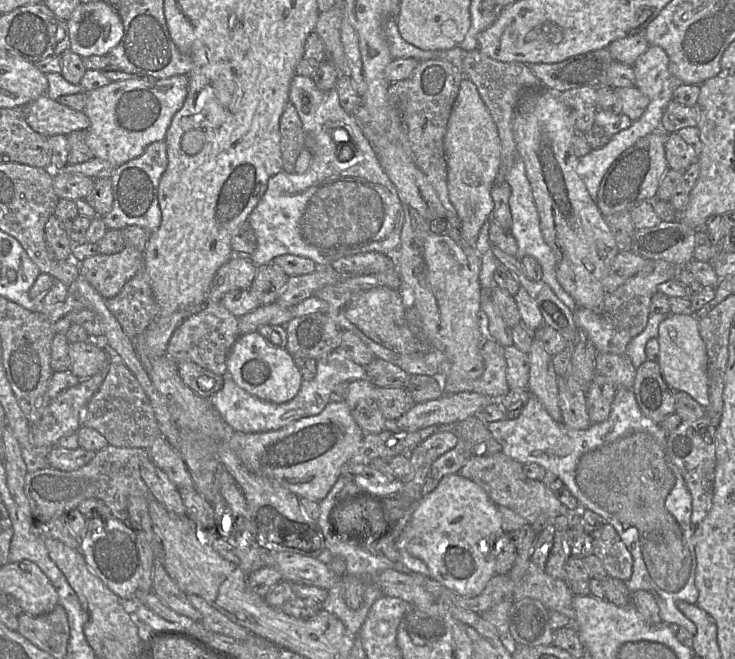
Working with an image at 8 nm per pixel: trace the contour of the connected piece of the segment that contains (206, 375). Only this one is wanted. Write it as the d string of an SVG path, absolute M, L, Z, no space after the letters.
M179 362L177 369L181 380L203 398L210 399L223 387L223 376L215 374L193 362Z

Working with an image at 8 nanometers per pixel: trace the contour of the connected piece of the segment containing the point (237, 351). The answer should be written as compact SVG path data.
M258 331L239 336L227 358L227 370L238 386L265 401L285 403L299 392L302 375L285 347L271 344Z

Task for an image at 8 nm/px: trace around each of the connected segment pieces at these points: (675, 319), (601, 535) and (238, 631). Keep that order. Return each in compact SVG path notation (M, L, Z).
M668 314L659 324L658 364L663 378L674 391L688 393L701 406L709 404L708 396L708 356L706 346L699 333L699 320L694 315Z
M606 523L590 535L593 554L600 559L608 576L628 581L633 572L633 558L615 528Z
M187 595L190 603L201 613L201 623L210 632L220 633L238 640L245 640L251 633L244 627L232 622L228 617L210 606L197 595Z

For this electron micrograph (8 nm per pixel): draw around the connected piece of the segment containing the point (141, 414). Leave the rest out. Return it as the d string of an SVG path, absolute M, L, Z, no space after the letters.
M111 352L107 376L83 409L82 426L95 429L115 447L149 449L161 435L150 400L142 386L128 367Z

